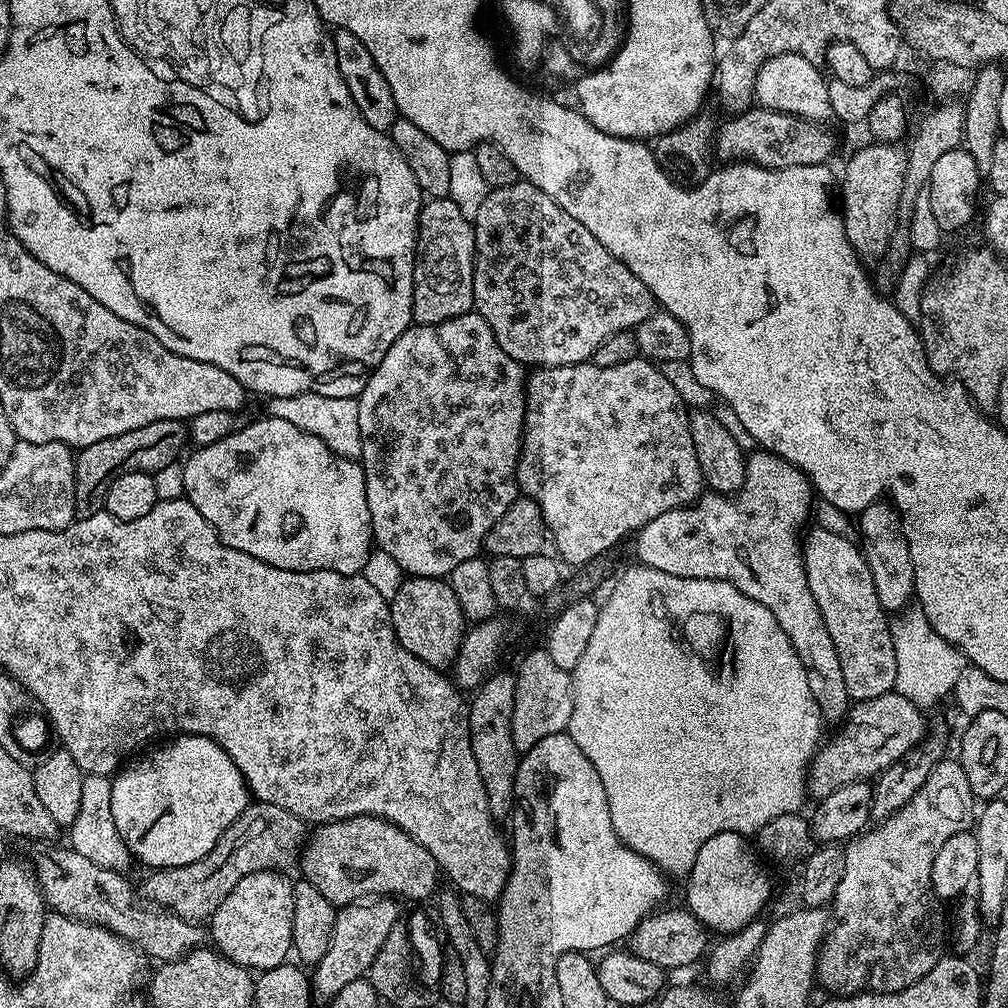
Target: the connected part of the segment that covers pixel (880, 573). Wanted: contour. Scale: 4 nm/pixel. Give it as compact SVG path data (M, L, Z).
M881 498L863 508L858 514L858 520L859 543L866 558L866 566L870 566L870 578L874 578L874 590L878 590L878 602L885 612L899 613L913 599L916 590L914 566L910 562L910 546L900 528L900 516L887 499Z

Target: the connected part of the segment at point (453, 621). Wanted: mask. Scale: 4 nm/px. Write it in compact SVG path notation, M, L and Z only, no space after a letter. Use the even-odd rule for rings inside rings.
M408 576L402 582L402 586L398 586L398 594L394 594L390 607L394 634L400 645L410 654L414 654L414 658L420 658L422 662L426 662L430 666L441 670L451 669L460 649L460 644L464 641L466 631L462 606L458 606L458 598L454 598L451 583L447 579L434 576Z

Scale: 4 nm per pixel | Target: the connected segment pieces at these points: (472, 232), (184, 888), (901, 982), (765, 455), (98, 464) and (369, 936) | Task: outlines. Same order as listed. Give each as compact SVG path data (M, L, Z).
M432 198L421 207L420 231L416 233L416 265L414 266L414 294L412 318L417 324L437 324L458 318L474 308L474 278L472 266L476 263L476 229L473 221L452 200Z
M259 802L249 803L248 809L224 831L222 838L206 854L206 858L198 858L198 862L190 862L186 866L177 868L162 868L151 873L152 877L144 884L145 901L151 902L161 910L173 912L178 918L193 922L207 921L222 906L226 894L246 878L246 874L255 872L275 872L277 870L288 870L288 867L295 865L300 859L301 851L306 843L305 821L299 816L290 814L290 810L282 810L282 806L273 804L261 804Z
M941 759L932 767L926 782L922 782L922 790L918 790L902 810L843 845L846 870L830 905L832 921L816 955L816 978L819 987L828 991L825 993L856 996L860 992L906 990L906 986L914 986L914 982L926 978L945 955L942 904L932 893L930 866L934 866L934 858L938 858L942 845L954 838L954 834L965 831L974 820L974 797L970 782L966 782L966 770L962 770L959 759L948 759Z
M756 450L753 456L751 453L747 457L744 484L736 492L725 494L708 490L694 503L666 510L666 514L658 514L658 518L646 522L646 526L642 526L634 536L635 559L648 568L662 570L678 578L730 582L742 590L746 598L762 602L762 606L774 614L776 624L786 634L786 638L790 638L798 654L798 662L802 662L806 670L806 682L810 684L810 694L814 694L814 702L821 717L825 721L840 722L847 717L850 707L846 682L842 678L842 662L838 662L838 650L834 646L834 638L830 638L830 633L826 631L826 622L822 622L818 602L814 602L814 594L810 594L810 582L806 582L804 569L802 533L809 523L807 520L810 520L813 508L814 489L804 472L772 452Z
M159 420L150 422L150 426L138 426L138 430L126 430L126 434L118 434L114 438L106 438L102 442L94 442L94 446L86 446L75 453L76 469L74 470L74 502L76 503L76 515L79 518L90 518L94 513L101 511L104 499L110 490L110 482L122 474L131 472L154 473L162 470L162 466L170 466L181 459L180 451L184 444L189 443L188 430L185 421Z
M376 898L371 902L346 904L337 911L334 918L334 934L330 934L330 947L326 949L326 954L322 954L322 958L310 972L312 991L319 999L321 996L321 1001L327 1002L332 1000L334 994L338 994L338 990L342 990L342 986L367 977L368 967L374 962L378 950L382 950L382 942L386 942L386 934L390 934L390 930L401 919L400 908L396 904L399 903L392 898Z

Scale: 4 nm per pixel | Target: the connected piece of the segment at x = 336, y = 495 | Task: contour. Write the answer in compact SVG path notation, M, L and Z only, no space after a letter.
M265 415L264 420L256 420L245 423L234 434L222 438L205 448L196 448L189 460L183 461L184 466L184 496L210 522L210 526L218 534L218 538L226 546L234 550L242 550L242 554L250 554L250 558L258 558L258 562L266 562L270 566L278 566L282 570L294 570L295 572L317 572L318 570L330 570L343 576L354 576L363 573L366 566L366 558L374 551L372 538L372 523L370 522L370 506L366 502L366 482L364 481L364 465L347 460L341 456L335 456L322 442L322 438L314 438L314 434L306 434L306 430L298 430L277 416Z

